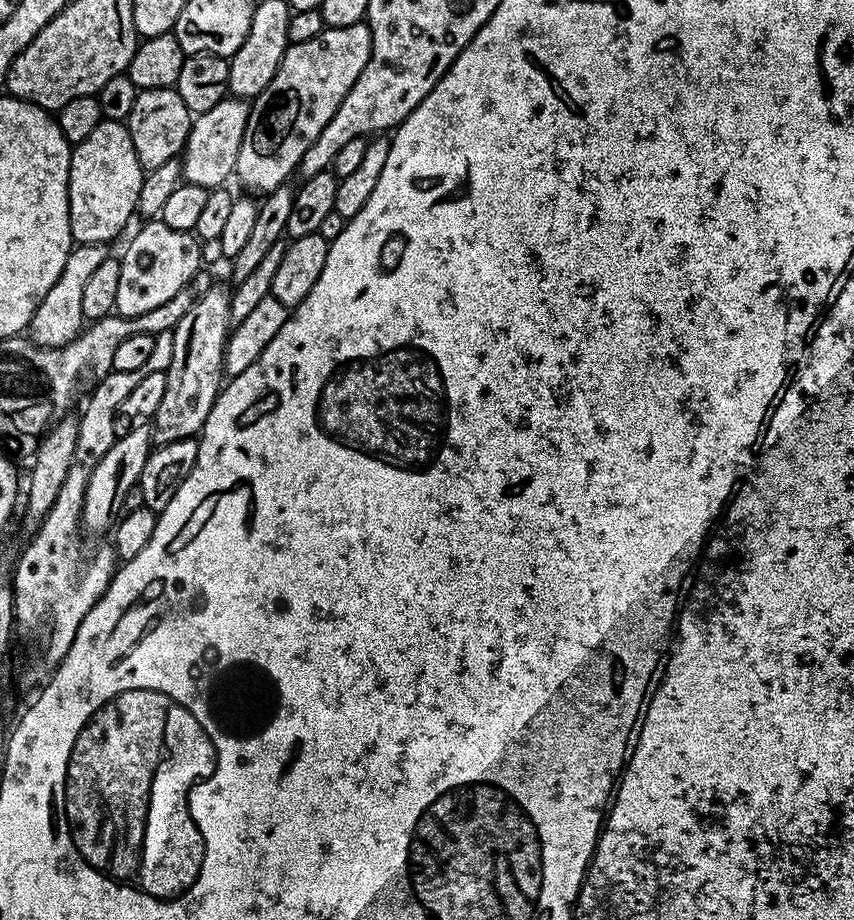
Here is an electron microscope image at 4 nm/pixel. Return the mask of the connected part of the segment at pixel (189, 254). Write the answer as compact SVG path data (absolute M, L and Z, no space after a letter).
M152 218L144 222L140 233L129 242L124 256L119 257L122 274L118 281L116 312L121 316L141 316L162 306L162 302L170 302L170 298L174 298L174 294L178 294L178 290L188 287L196 273L201 271L200 245L201 241L197 240L192 232L170 230L170 226L166 226L159 218Z

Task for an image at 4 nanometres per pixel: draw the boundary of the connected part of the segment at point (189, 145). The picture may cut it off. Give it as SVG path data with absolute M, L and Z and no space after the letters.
M225 98L218 106L199 113L192 121L192 129L184 144L182 159L184 162L183 179L194 186L209 190L229 183L235 173L238 162L238 149L242 147L242 134L246 134L249 101L244 98Z

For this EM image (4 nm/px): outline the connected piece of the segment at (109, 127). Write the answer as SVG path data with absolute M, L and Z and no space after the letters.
M101 120L87 138L72 148L70 174L68 175L68 209L70 230L76 244L108 244L128 224L131 216L137 215L138 194L142 190L146 169L134 154L134 142L130 142L127 123L119 120Z

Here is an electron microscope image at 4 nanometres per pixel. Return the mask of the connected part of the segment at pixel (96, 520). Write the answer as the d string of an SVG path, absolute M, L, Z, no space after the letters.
M144 422L137 424L140 425L130 429L125 436L124 433L117 435L114 446L110 446L110 450L106 450L106 454L102 454L98 466L94 466L94 470L86 482L84 509L80 515L80 523L85 533L104 531L107 533L113 527L114 517L121 507L126 490L137 487L142 474L142 466L146 466L146 458L154 447L151 427Z

